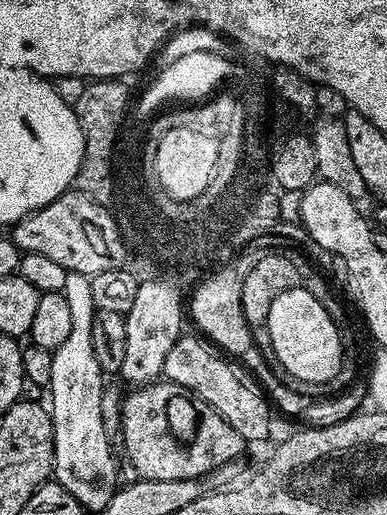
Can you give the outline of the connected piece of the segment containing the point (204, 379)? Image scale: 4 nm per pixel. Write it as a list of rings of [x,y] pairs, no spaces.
[[[193,335],[179,336],[172,350],[168,350],[162,376],[204,398],[204,402],[211,404],[229,422],[232,430],[242,436],[243,441],[264,439],[270,432],[272,404],[263,392],[262,385],[241,364],[219,354],[215,345],[207,342],[201,335]]]

